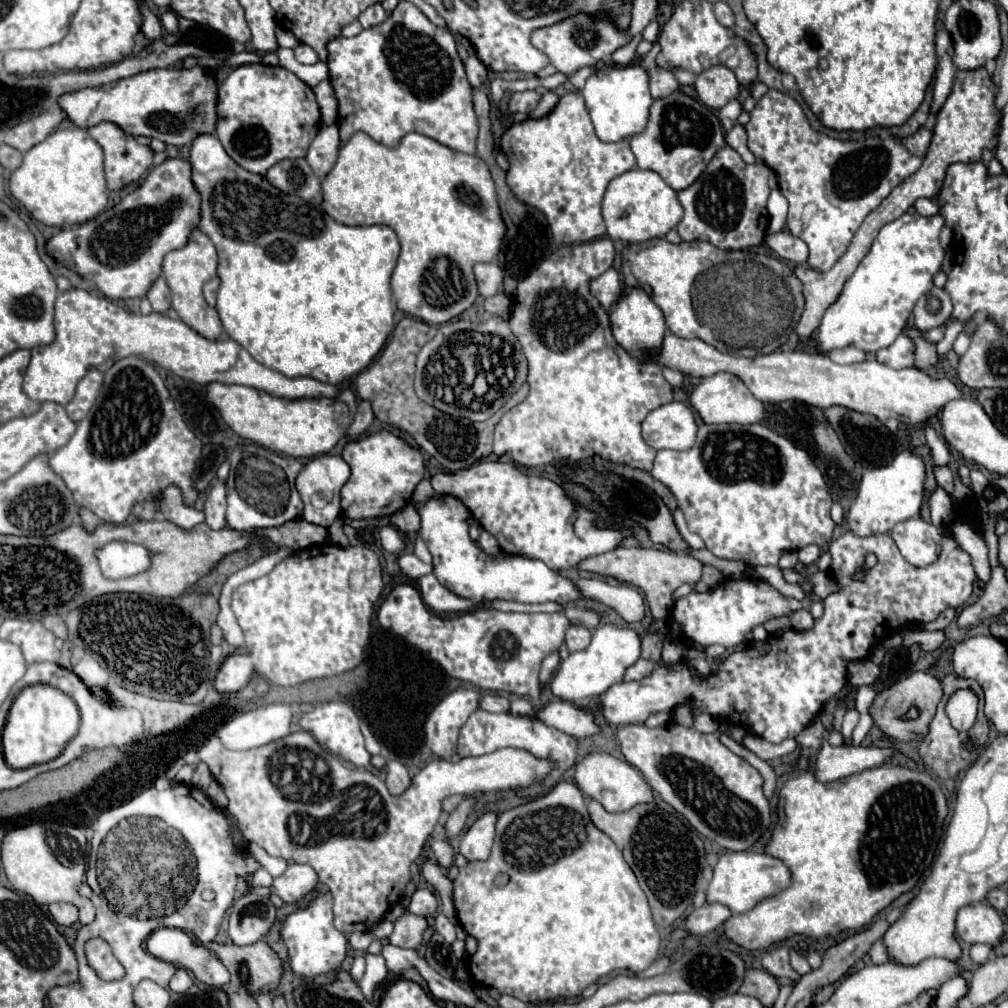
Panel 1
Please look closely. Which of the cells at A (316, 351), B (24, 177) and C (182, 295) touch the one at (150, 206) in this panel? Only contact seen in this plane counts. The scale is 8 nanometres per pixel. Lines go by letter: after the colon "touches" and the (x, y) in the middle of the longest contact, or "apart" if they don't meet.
A: touches (195, 189)
B: touches (93, 217)
C: touches (175, 249)

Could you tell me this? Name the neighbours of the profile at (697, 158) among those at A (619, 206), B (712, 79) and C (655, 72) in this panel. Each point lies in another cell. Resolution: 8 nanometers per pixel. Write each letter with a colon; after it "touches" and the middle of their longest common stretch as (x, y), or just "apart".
A: touches (660, 176)
B: touches (706, 105)
C: touches (666, 95)

